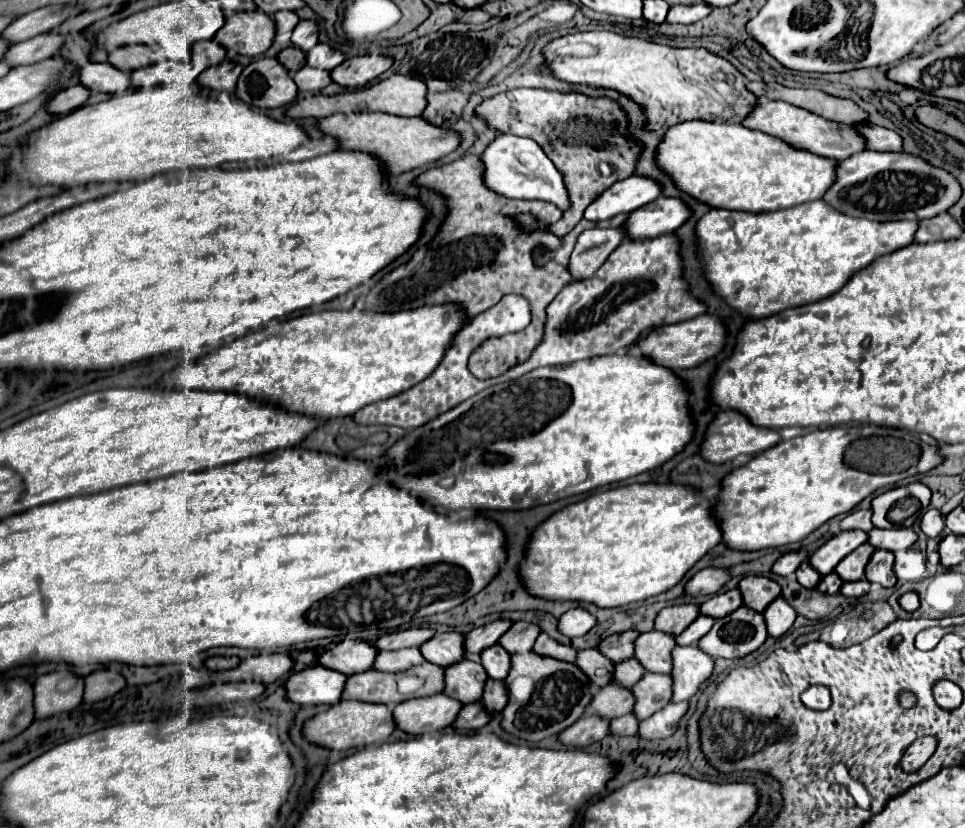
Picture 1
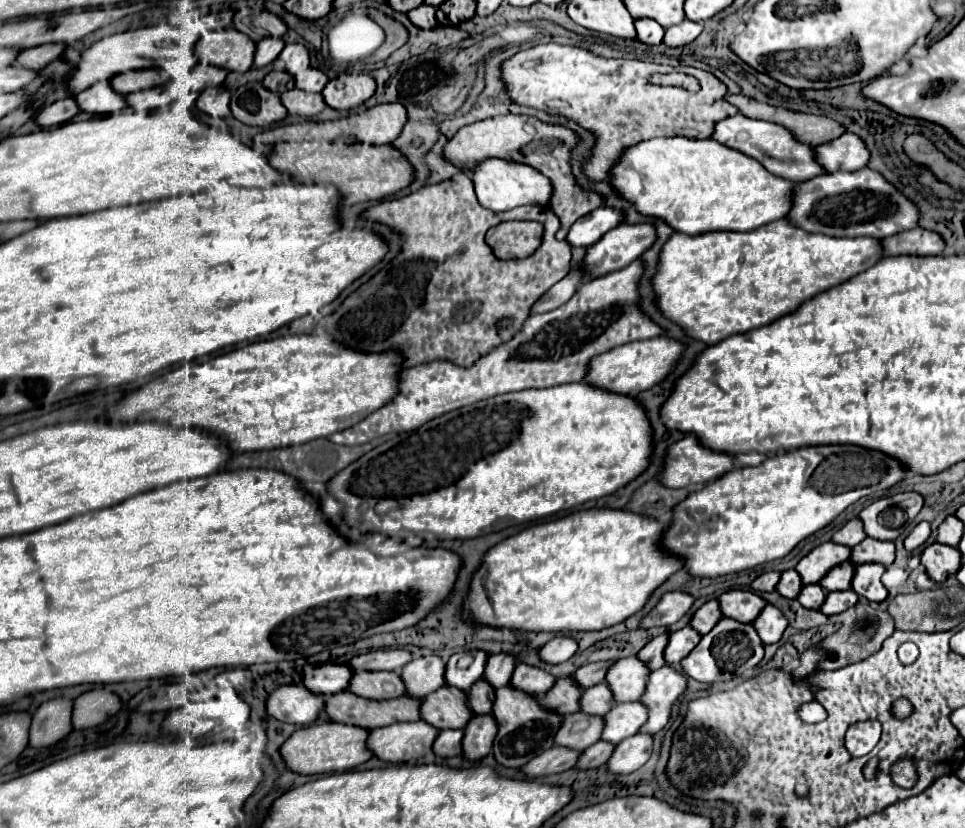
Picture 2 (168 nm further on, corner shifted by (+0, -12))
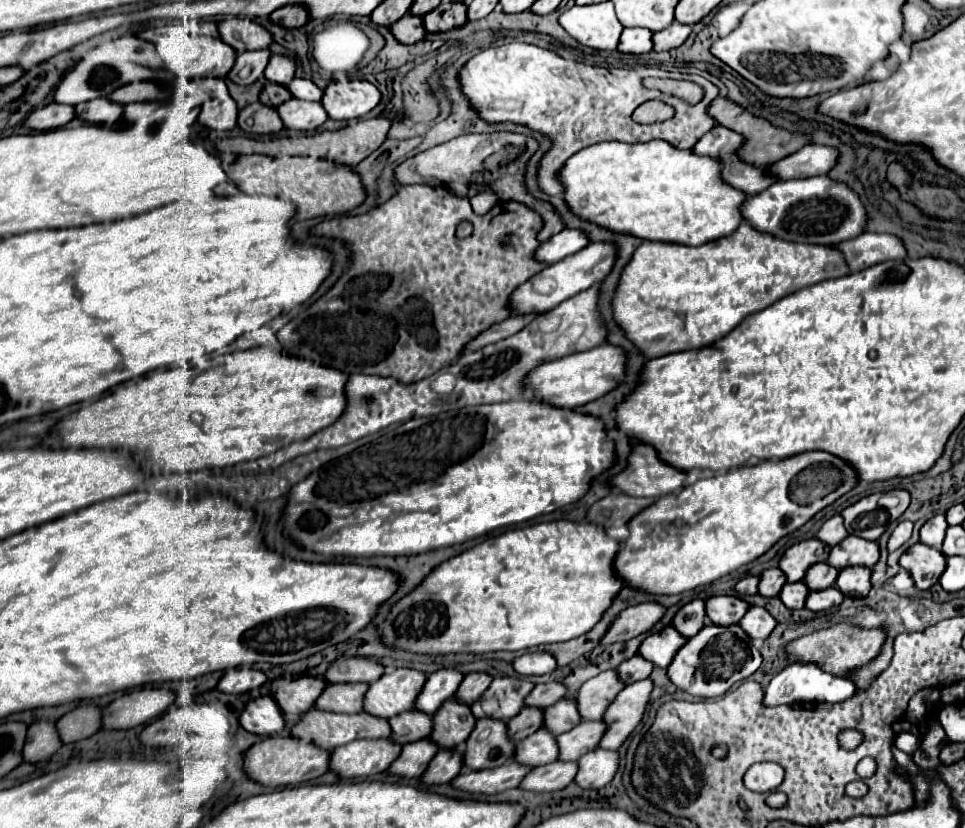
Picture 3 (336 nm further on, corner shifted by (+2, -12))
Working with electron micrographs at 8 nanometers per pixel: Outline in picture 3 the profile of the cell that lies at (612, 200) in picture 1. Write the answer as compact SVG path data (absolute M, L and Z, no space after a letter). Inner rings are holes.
M566 228L556 234L554 238L550 238L548 242L542 242L540 248L536 250L536 256L540 258L540 262L554 264L554 262L566 258L566 254L574 254L588 244L590 244L590 238L584 230Z

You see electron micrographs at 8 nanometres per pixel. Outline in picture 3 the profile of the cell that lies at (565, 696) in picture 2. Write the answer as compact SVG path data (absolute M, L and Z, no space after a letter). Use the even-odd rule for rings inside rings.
M526 706L520 710L520 714L516 714L514 718L508 720L508 726L510 726L510 738L516 738L516 740L524 740L528 738L530 734L538 732L544 724L544 708L538 708L538 706Z

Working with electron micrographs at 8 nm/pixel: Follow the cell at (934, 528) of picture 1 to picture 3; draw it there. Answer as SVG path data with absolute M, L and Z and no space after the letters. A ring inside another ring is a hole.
M900 522L898 526L896 526L896 530L892 532L892 536L890 536L890 540L888 540L888 552L894 552L894 550L898 550L904 542L908 542L910 540L910 536L912 536L912 528L914 528L914 524L912 522Z

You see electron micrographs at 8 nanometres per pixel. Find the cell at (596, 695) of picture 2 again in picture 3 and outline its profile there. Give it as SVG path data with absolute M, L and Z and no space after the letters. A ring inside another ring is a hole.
M562 698L558 704L550 706L544 714L546 714L546 728L558 734L572 730L582 720L578 712L578 702L574 698Z

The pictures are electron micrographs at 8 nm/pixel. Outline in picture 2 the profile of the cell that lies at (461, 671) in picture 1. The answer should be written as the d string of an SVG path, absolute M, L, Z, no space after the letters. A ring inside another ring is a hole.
M442 686L420 702L420 718L438 730L462 730L472 718L466 708L466 692Z

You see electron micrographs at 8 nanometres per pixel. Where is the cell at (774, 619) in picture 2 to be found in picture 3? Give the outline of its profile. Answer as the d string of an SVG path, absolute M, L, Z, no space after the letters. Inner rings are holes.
M752 606L752 608L746 612L746 616L742 618L740 626L748 632L750 638L754 638L754 640L766 640L766 638L772 634L772 630L778 626L778 622L776 622L774 616L772 616L770 612L766 612L764 608Z

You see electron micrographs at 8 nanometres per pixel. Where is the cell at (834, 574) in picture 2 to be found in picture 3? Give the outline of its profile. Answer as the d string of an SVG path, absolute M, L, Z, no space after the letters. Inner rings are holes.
M826 562L824 564L814 564L804 582L810 586L810 590L826 590L830 586L834 586L838 580L838 570L834 566L828 566Z

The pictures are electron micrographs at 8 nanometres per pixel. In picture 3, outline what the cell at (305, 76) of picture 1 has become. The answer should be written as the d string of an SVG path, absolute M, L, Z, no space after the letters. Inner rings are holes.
M290 98L282 102L282 106L278 106L276 110L284 126L294 128L294 130L314 130L322 126L328 118L320 102L308 102L308 100L298 100L298 98Z

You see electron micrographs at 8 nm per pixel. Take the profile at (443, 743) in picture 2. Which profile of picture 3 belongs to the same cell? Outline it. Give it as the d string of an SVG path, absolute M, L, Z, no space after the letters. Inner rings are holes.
M430 738L410 742L402 748L402 754L400 754L398 762L394 762L394 766L390 766L390 772L398 774L398 776L406 776L406 778L420 776L420 774L424 774L430 760L438 752L440 752L440 746Z

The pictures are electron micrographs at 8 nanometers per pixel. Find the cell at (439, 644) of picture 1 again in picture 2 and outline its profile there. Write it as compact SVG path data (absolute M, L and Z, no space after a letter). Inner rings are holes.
M424 656L418 660L410 660L400 676L406 686L406 696L410 698L424 698L430 692L444 686L444 660L438 656Z

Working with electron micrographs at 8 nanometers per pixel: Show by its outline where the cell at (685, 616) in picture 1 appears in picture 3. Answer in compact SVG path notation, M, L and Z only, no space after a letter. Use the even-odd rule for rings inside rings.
M634 654L632 658L624 660L620 666L618 666L618 672L620 672L620 678L624 678L626 684L632 684L636 680L642 680L642 678L648 678L650 672L652 672L652 662L644 660L640 654Z

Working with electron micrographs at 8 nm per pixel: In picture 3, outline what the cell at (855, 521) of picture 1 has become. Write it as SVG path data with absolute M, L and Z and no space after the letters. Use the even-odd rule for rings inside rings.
M840 514L832 516L832 518L820 528L818 538L820 538L822 542L826 542L828 546L836 546L836 544L840 544L844 538L848 538L848 530L846 530L846 526L844 526L844 518L842 518Z

